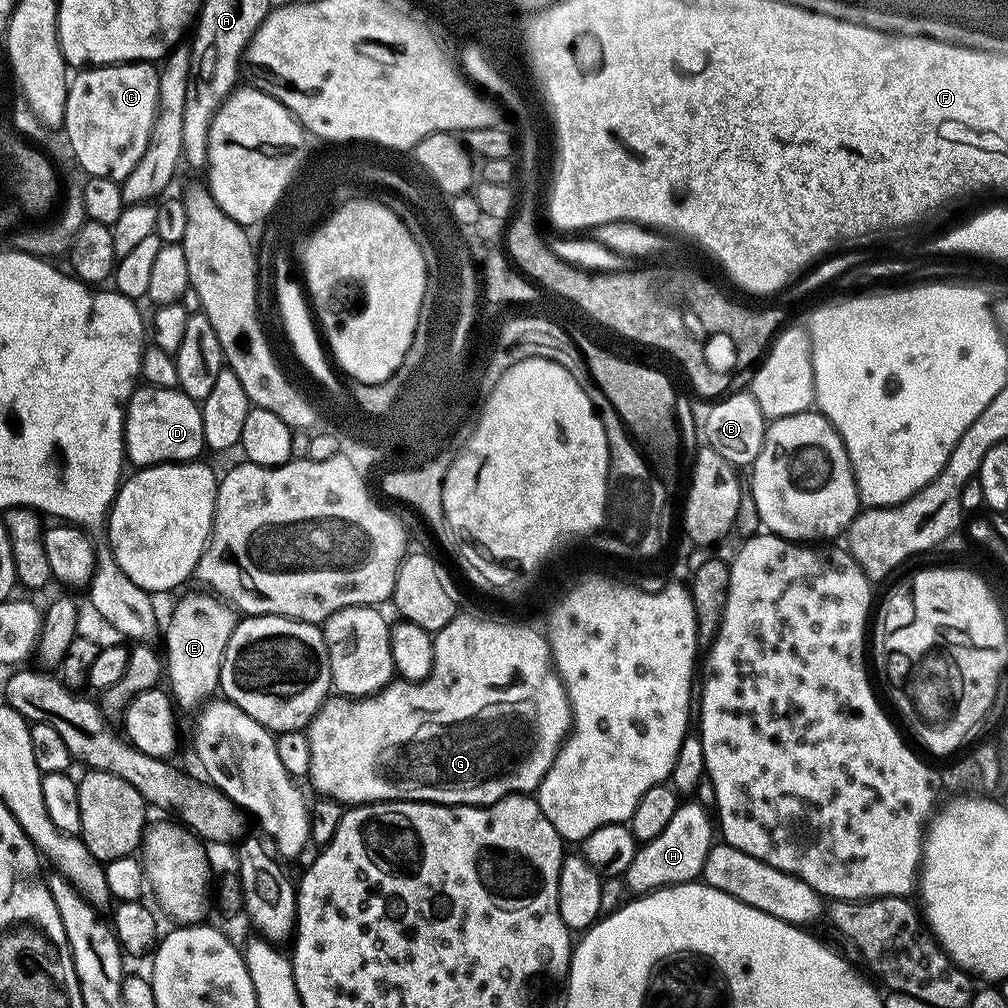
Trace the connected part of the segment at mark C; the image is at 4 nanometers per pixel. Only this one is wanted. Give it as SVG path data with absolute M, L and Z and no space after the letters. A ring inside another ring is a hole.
M121 62L88 66L77 72L68 81L63 135L68 135L72 156L84 174L123 181L125 169L116 168L116 163L135 142L136 135L152 126L158 106L159 71L148 62Z

